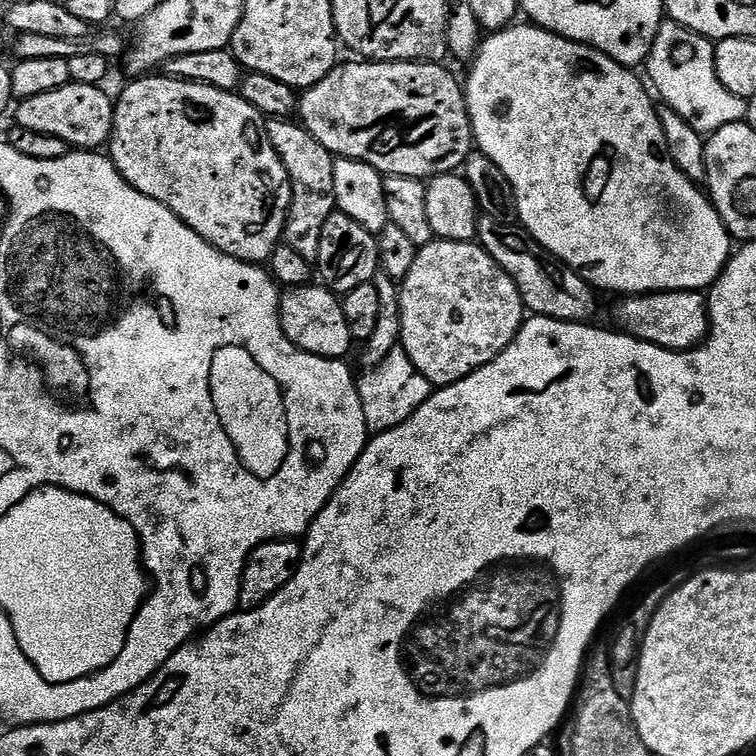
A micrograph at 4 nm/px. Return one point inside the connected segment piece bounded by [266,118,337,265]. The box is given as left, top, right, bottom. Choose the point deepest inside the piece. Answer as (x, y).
(310, 167)

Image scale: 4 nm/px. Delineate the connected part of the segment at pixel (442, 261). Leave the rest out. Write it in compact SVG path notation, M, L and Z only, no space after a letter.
M433 239L432 243L417 251L410 274L399 285L402 330L400 344L410 362L432 386L453 384L486 366L518 334L526 319L526 309L511 278L486 254L479 243L463 244Z

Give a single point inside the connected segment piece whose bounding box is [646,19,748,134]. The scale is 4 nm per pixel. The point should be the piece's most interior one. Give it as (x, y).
(682, 64)

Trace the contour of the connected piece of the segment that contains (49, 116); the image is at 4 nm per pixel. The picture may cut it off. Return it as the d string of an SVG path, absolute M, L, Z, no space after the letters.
M69 82L50 94L38 94L38 98L26 98L15 105L16 121L21 128L34 134L46 134L50 138L62 138L76 150L100 150L111 141L114 122L114 100L95 84Z

